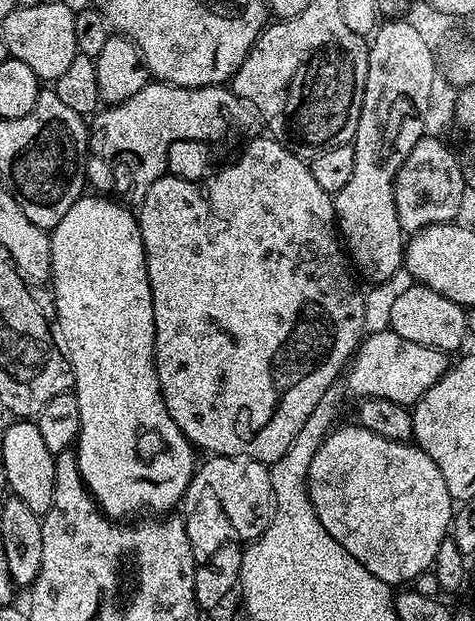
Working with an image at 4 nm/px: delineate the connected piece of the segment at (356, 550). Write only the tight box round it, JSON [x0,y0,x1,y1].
[307,425,453,585]

